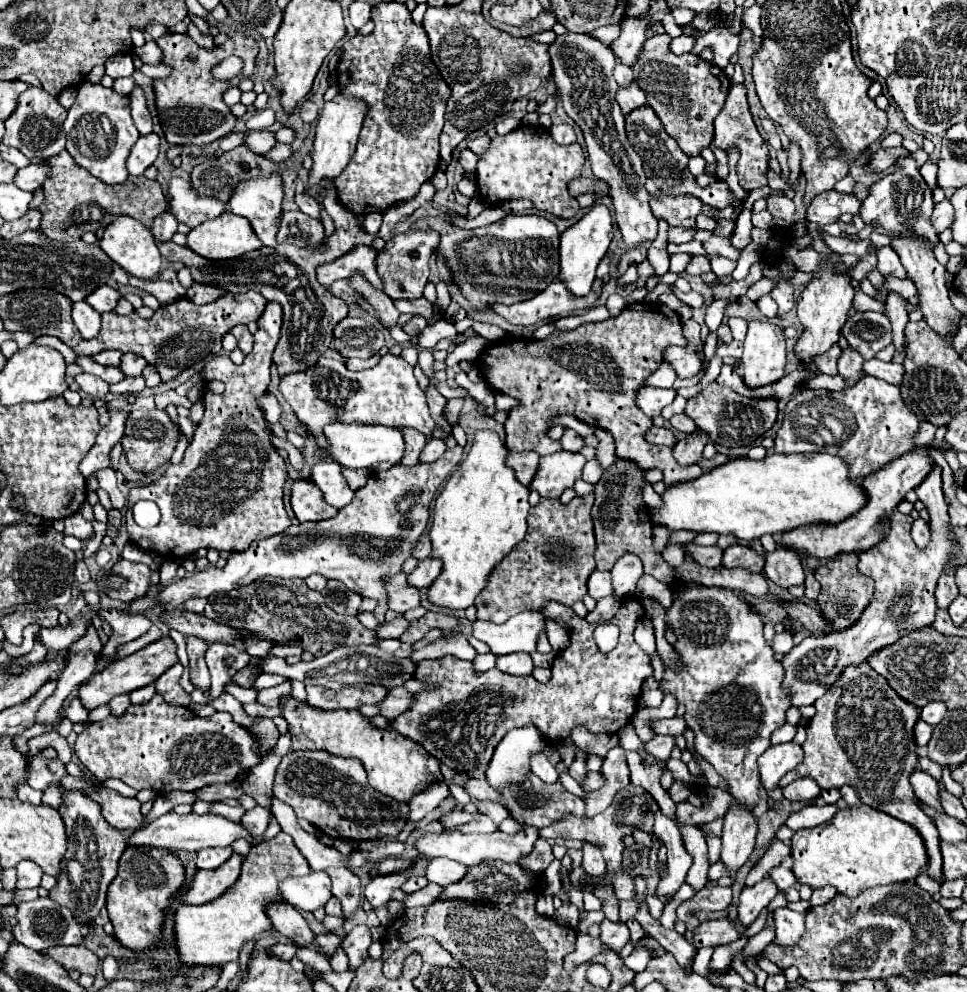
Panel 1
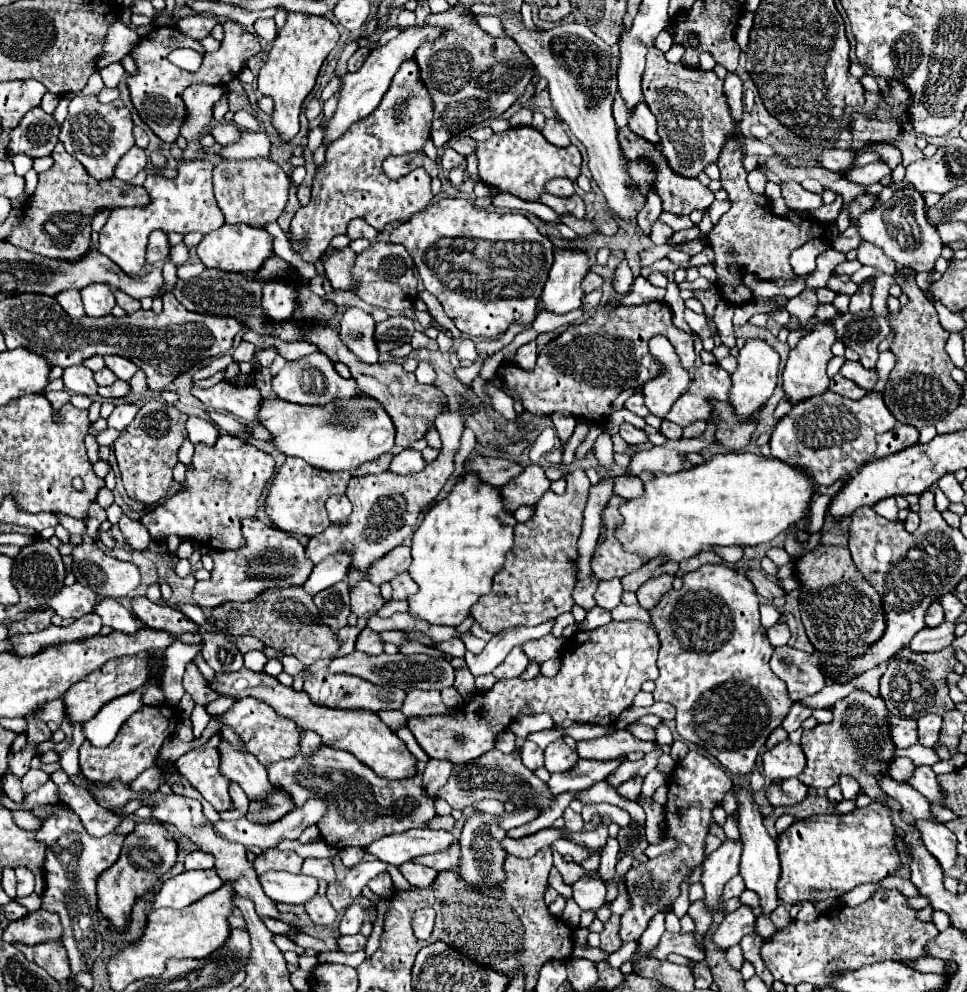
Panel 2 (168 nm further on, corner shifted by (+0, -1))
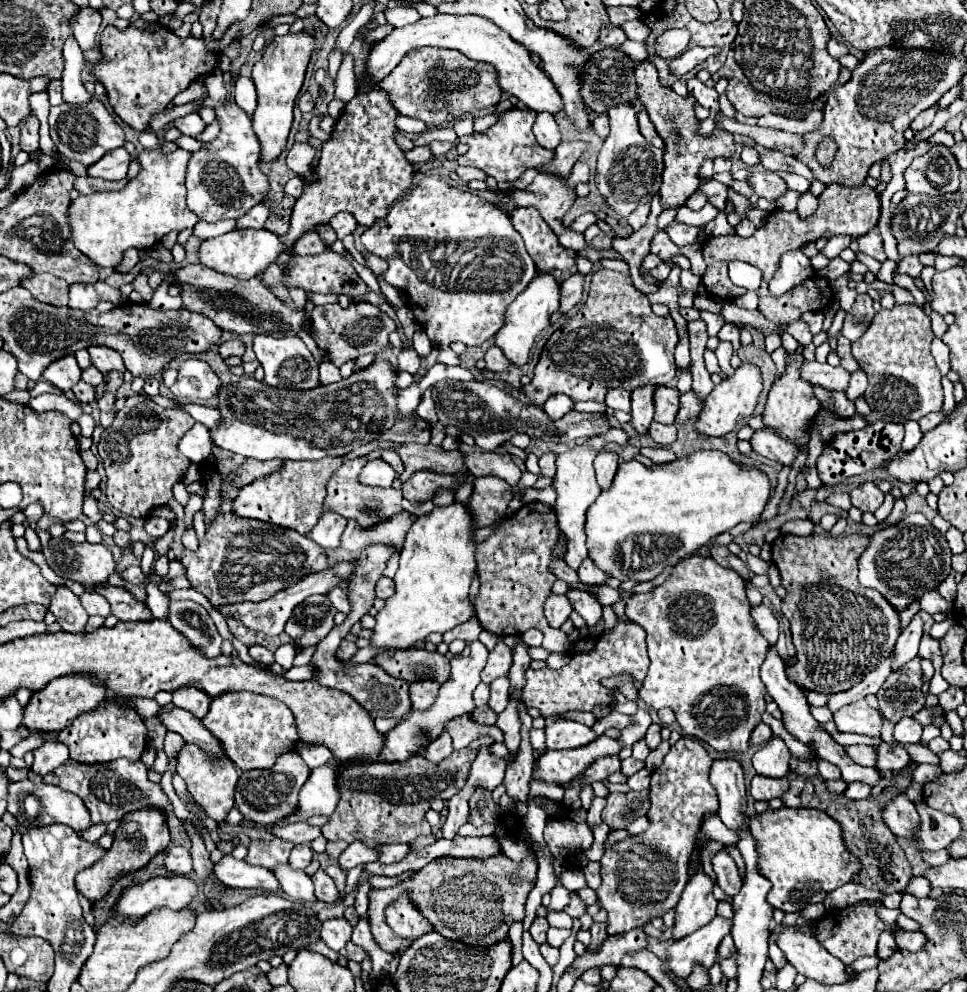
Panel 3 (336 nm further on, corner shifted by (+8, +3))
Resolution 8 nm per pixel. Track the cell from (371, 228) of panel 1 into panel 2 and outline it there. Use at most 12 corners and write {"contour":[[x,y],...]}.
{"contour":[[353,220],[347,230],[349,240],[373,240],[377,230],[365,220]]}

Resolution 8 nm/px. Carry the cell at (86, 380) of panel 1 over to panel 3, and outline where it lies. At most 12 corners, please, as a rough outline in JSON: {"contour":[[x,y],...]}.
{"contour":[[63,356],[45,370],[43,378],[61,390],[81,380],[75,356]]}

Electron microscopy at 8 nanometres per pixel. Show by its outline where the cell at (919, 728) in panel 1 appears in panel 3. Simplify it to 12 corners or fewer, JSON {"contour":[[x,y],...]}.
{"contour":[[859,700],[835,712],[841,732],[879,738],[883,716]]}

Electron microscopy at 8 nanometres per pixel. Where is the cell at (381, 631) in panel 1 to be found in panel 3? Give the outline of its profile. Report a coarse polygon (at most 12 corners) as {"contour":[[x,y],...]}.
{"contour":[[343,640],[337,654],[341,660],[351,660],[359,648],[355,642]]}

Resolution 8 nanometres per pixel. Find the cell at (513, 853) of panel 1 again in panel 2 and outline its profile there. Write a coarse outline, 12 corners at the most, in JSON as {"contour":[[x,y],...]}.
{"contour":[[407,830],[383,836],[365,850],[385,864],[445,850],[445,830]]}

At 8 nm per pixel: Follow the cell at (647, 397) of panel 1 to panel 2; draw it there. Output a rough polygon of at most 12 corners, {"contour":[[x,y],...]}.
{"contour":[[643,394],[627,398],[625,408],[645,418],[649,414],[643,404]]}

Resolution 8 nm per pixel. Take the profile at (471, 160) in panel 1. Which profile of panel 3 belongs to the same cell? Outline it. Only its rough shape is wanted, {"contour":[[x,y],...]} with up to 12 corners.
{"contour":[[429,146],[405,152],[413,164],[427,164],[435,156]]}

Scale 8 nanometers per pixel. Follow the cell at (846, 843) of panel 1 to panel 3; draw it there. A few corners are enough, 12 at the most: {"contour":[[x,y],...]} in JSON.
{"contour":[[821,810],[749,824],[773,908],[801,912],[861,862]]}

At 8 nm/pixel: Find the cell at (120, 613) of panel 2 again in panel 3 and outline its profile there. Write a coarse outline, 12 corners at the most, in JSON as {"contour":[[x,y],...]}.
{"contour":[[97,592],[81,594],[89,616],[111,616],[109,602]]}

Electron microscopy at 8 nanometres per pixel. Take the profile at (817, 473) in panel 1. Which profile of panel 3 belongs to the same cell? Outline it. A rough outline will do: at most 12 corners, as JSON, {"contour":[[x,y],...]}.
{"contour":[[721,450],[619,466],[591,560],[647,582],[739,522],[771,480]]}

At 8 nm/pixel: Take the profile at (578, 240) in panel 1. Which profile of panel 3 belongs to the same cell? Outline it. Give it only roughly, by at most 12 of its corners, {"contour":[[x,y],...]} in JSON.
{"contour":[[539,272],[513,300],[495,344],[527,362],[535,336],[559,310],[561,286]]}

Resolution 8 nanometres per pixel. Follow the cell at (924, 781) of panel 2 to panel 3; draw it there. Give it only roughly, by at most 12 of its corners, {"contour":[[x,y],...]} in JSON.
{"contour":[[891,744],[877,748],[877,768],[901,772],[911,764],[907,750]]}

